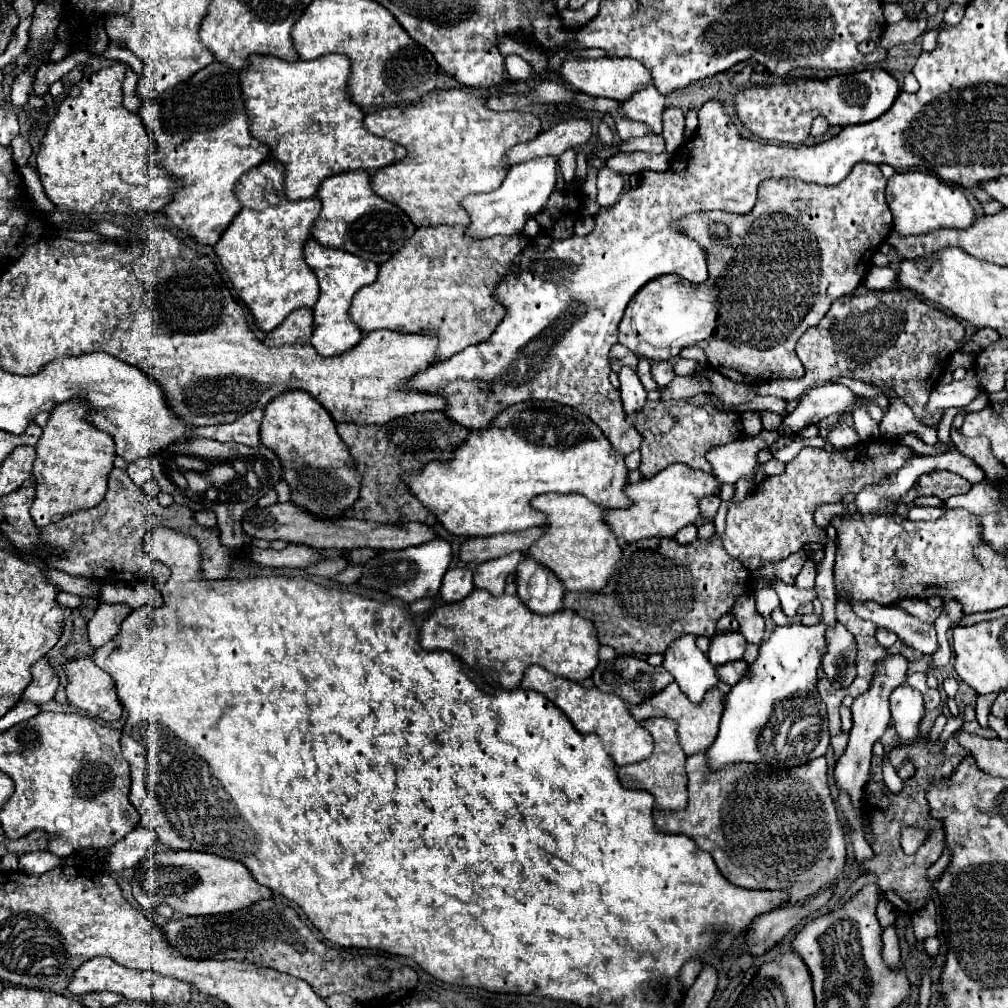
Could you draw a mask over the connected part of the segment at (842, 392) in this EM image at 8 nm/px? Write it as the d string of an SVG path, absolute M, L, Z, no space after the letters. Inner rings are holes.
M826 383L820 387L812 387L808 393L804 393L798 399L796 409L784 417L779 432L788 436L830 415L844 417L844 415L854 413L856 409L864 409L874 421L880 421L884 415L880 405L852 393L846 385Z

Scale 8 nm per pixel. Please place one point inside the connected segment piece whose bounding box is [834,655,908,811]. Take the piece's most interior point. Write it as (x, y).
(870, 713)

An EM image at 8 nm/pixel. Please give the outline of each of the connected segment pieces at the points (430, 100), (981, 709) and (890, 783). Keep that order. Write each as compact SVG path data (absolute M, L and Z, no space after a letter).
M448 89L448 91L432 91L424 95L424 99L418 103L384 107L374 113L368 113L364 119L364 127L370 133L386 137L408 149L404 161L392 163L372 175L372 187L380 197L404 209L416 227L434 227L434 225L466 227L470 225L470 217L462 207L462 199L470 193L496 191L510 169L510 165L506 163L508 149L512 149L518 143L534 139L540 133L542 123L532 113L522 113L522 111L494 113L484 107L480 95L474 95L464 89Z
M992 693L990 697L978 697L976 701L976 721L982 725L982 727L988 727L988 715L990 715L990 707L994 703L994 699L1000 693Z
M886 751L886 753L884 753L884 759L882 759L884 785L886 785L886 789L888 789L888 791L892 791L892 793L900 793L900 791L902 791L902 787L904 787L904 781L896 775L896 771L894 771L894 767L892 767L890 759L888 759L888 755L890 755L890 751Z

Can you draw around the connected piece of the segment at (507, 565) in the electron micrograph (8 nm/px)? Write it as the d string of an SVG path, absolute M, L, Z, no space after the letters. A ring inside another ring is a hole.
M510 553L486 563L480 563L474 569L474 585L478 589L488 589L492 595L502 595L504 593L504 585L506 585L506 577L510 573L516 573L518 563L522 561L524 555L520 553Z

